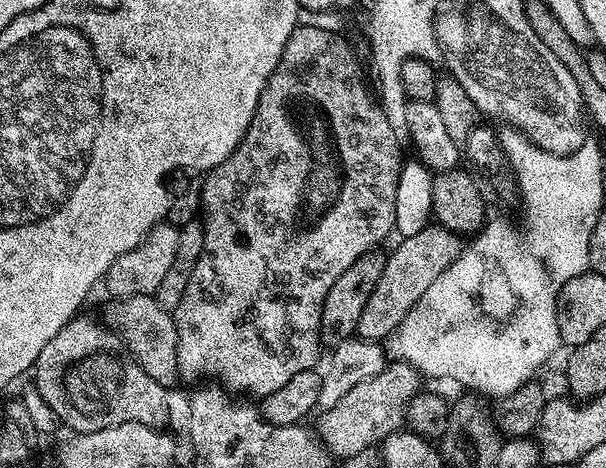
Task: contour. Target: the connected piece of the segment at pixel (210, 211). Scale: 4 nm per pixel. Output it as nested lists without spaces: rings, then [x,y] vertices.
[[[298,25],[291,39],[287,39],[287,47],[283,47],[283,55],[267,87],[259,95],[259,103],[255,107],[255,115],[247,127],[245,137],[227,160],[208,170],[201,192],[205,227],[203,251],[199,255],[199,263],[195,263],[195,271],[191,271],[191,279],[187,283],[187,291],[183,291],[183,299],[179,299],[179,307],[172,310],[173,322],[177,328],[179,370],[182,374],[214,373],[230,390],[243,389],[247,393],[254,393],[254,398],[260,399],[271,395],[271,391],[276,391],[278,387],[284,387],[291,380],[291,375],[299,375],[299,371],[314,368],[319,356],[317,345],[319,346],[318,330],[321,328],[320,313],[328,289],[356,260],[365,254],[372,254],[375,250],[373,248],[389,232],[394,232],[397,176],[401,173],[403,149],[397,143],[380,106],[375,103],[370,86],[365,86],[366,74],[365,77],[361,74],[361,65],[357,62],[352,47],[343,37],[340,32]]]

